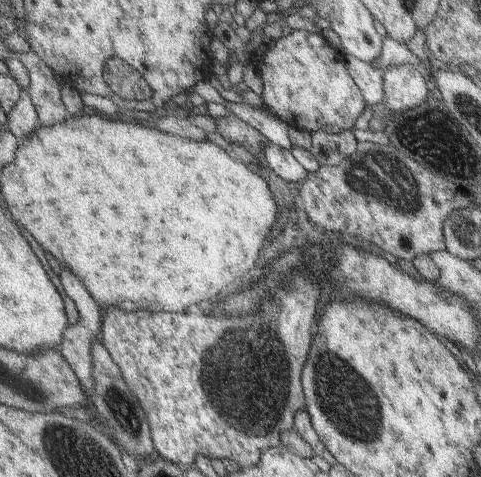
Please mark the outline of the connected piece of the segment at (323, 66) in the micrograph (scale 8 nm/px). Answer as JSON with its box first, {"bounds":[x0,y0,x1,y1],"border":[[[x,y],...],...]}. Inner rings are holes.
{"bounds":[251,30,366,131],"border":[[[305,30],[292,31],[285,38],[281,37],[272,44],[273,46],[270,45],[263,56],[251,58],[264,82],[264,92],[261,95],[264,100],[263,105],[287,124],[305,131],[322,131],[327,126],[337,126],[341,130],[351,131],[366,104],[361,96],[360,88],[357,88],[356,81],[349,73],[343,53],[329,45],[320,33],[313,34]]]}

